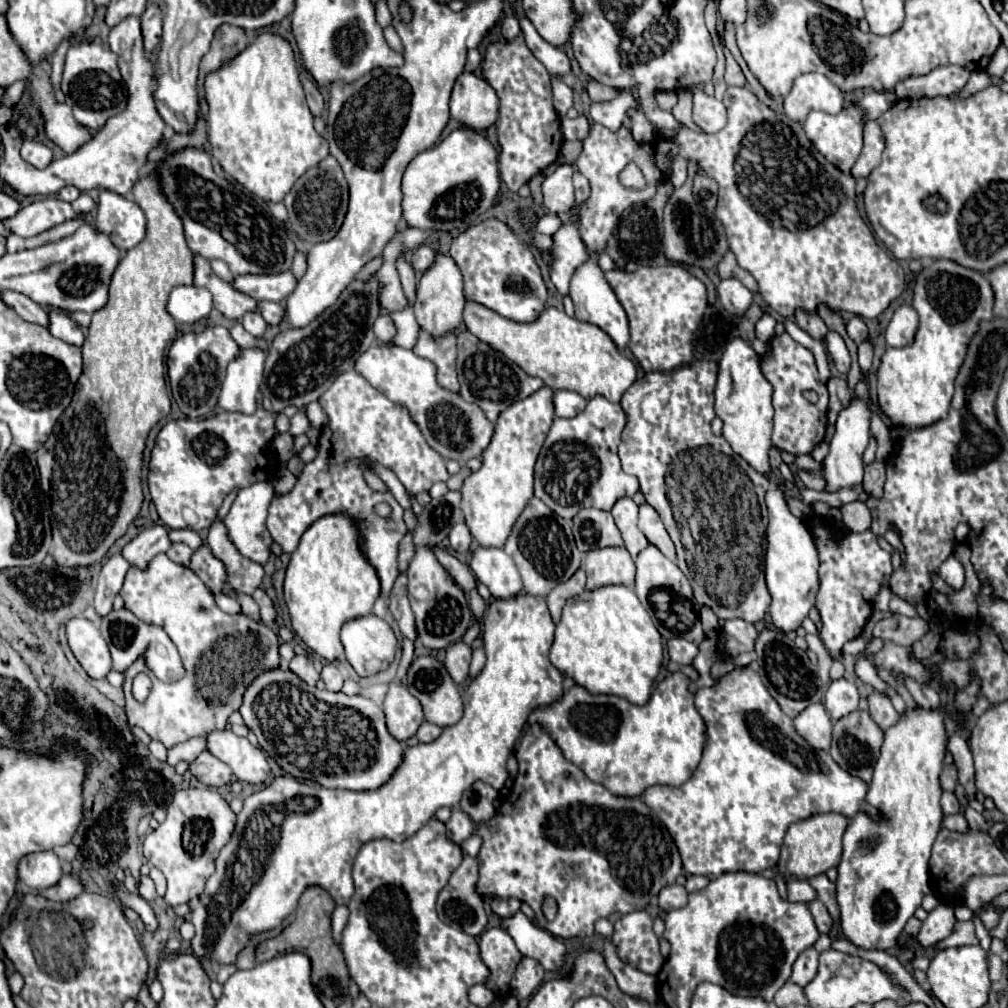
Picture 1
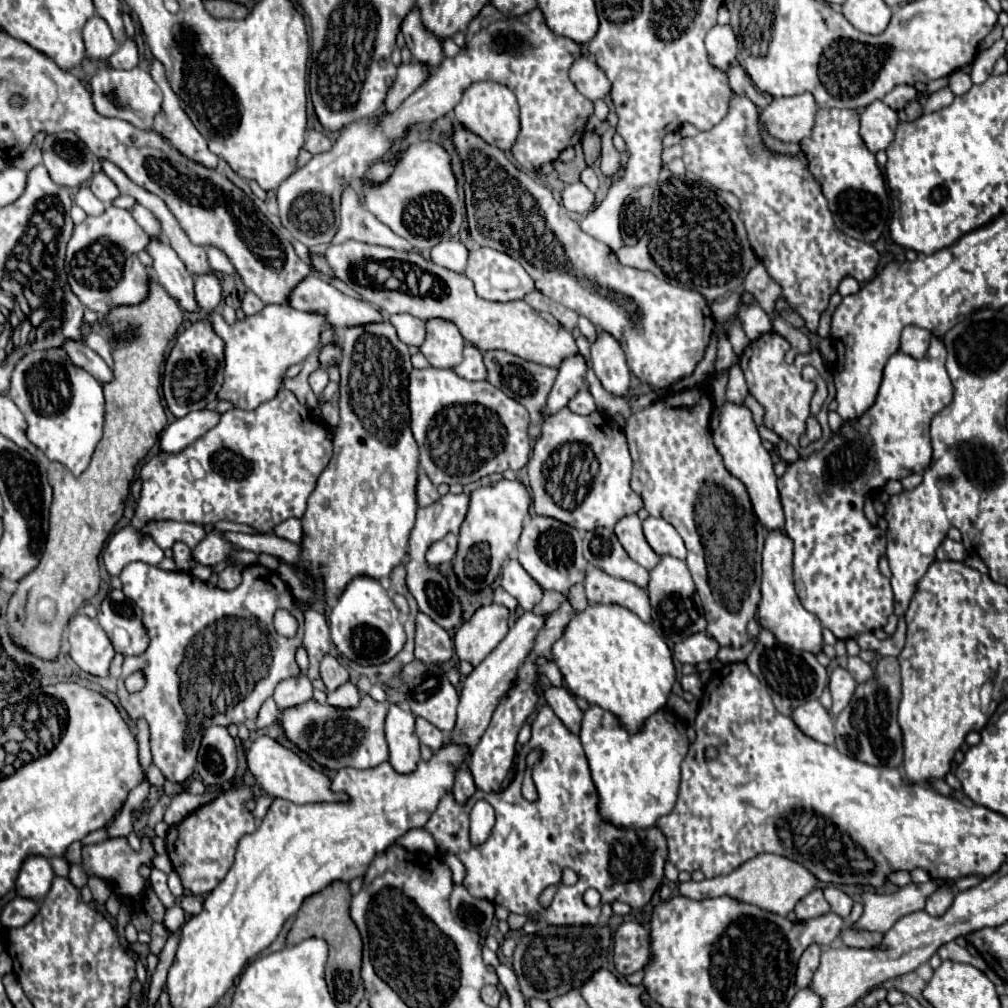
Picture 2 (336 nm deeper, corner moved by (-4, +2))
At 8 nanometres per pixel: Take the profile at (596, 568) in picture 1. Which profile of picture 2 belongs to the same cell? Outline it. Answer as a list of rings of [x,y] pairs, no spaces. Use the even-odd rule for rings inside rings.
[[[591,568],[585,578],[585,594],[589,602],[619,604],[635,612],[643,622],[651,622],[651,606],[647,592],[637,584],[609,576],[601,568]]]

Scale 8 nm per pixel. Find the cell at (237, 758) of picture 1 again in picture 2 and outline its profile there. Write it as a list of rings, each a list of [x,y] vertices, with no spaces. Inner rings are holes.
[[[259,736],[251,742],[247,750],[247,768],[261,786],[261,790],[273,798],[283,798],[293,804],[309,804],[309,802],[333,802],[333,800],[345,800],[343,794],[329,790],[329,778],[317,770],[313,770],[309,764],[305,764],[295,752],[289,748],[283,748],[279,742],[275,742],[269,736]]]

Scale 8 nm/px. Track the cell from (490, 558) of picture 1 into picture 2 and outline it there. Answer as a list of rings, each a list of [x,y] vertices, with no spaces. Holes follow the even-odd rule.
[[[509,558],[503,564],[501,570],[501,586],[517,598],[517,602],[523,606],[523,610],[533,610],[533,606],[541,600],[543,590],[539,590],[539,586],[535,586],[535,580],[523,570],[523,566],[519,566],[517,558]]]

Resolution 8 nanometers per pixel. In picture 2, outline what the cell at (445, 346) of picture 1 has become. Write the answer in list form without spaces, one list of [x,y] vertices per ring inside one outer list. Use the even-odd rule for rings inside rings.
[[[467,344],[463,350],[463,360],[453,368],[453,372],[465,380],[483,380],[487,376],[487,370],[483,366],[481,350]]]

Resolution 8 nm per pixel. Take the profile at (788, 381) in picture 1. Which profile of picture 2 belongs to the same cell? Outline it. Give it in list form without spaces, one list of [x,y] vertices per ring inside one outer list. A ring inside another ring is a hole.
[[[767,332],[767,334],[763,334],[761,338],[757,338],[755,342],[751,342],[751,344],[745,348],[745,352],[741,354],[739,366],[741,366],[743,374],[745,374],[745,380],[747,380],[747,386],[749,386],[749,394],[765,408],[765,426],[767,426],[769,430],[777,432],[777,434],[779,434],[783,440],[787,440],[789,444],[793,444],[793,446],[797,448],[797,452],[799,452],[801,458],[807,458],[807,456],[819,452],[819,450],[829,442],[831,430],[829,430],[829,424],[827,424],[827,408],[821,408],[821,412],[817,414],[817,420],[819,420],[819,424],[821,424],[821,428],[823,428],[823,438],[821,438],[819,442],[809,444],[807,448],[801,448],[801,446],[799,446],[799,438],[801,438],[801,434],[805,434],[807,418],[809,418],[809,414],[811,414],[809,402],[811,402],[811,396],[813,396],[813,392],[815,392],[815,384],[803,380],[801,368],[803,368],[805,364],[811,364],[811,366],[823,376],[823,380],[827,382],[827,386],[829,386],[829,396],[827,396],[827,402],[825,402],[825,404],[829,404],[829,402],[835,398],[833,376],[831,376],[831,372],[827,370],[827,366],[823,364],[823,360],[819,358],[817,352],[807,354],[807,356],[799,354],[799,356],[795,356],[793,364],[787,364],[787,362],[785,362],[787,350],[789,350],[789,342],[787,342],[783,336],[779,336],[779,334],[775,334],[775,332]]]

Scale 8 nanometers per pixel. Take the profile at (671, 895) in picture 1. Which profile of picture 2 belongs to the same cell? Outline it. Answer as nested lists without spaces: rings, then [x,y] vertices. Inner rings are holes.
[[[757,854],[755,858],[747,860],[745,864],[741,864],[735,872],[727,874],[727,876],[715,876],[709,880],[701,880],[701,882],[683,882],[679,884],[679,894],[691,900],[705,900],[705,898],[715,898],[715,896],[731,896],[737,898],[741,902],[749,902],[755,904],[763,910],[771,910],[779,916],[787,916],[795,904],[807,896],[811,890],[817,888],[817,878],[799,862],[789,860],[785,856],[779,854]]]

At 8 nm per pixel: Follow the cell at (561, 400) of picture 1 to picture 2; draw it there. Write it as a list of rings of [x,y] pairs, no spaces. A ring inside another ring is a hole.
[[[581,388],[581,390],[569,400],[567,408],[569,408],[571,412],[575,412],[575,414],[583,414],[583,416],[585,416],[585,414],[591,414],[591,412],[597,410],[595,400],[593,400],[593,396],[589,394],[587,388]]]

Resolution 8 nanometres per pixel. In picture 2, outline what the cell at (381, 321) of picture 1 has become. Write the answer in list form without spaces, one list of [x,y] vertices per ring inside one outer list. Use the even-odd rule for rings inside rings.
[[[393,314],[389,322],[395,326],[397,336],[407,346],[421,346],[425,338],[425,322],[411,314]]]

